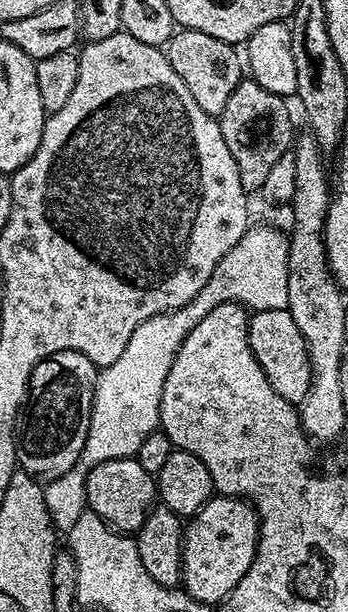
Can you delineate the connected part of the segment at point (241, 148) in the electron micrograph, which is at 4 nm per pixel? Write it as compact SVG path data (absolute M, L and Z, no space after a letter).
M252 80L239 82L232 96L228 96L228 104L224 104L224 112L218 118L220 132L224 136L224 144L228 144L228 152L232 152L232 160L236 160L236 172L240 172L240 184L247 192L261 191L272 166L287 157L291 149L295 130L290 123L290 110L286 105L288 105L287 99L268 92L268 88L260 88L260 84Z

